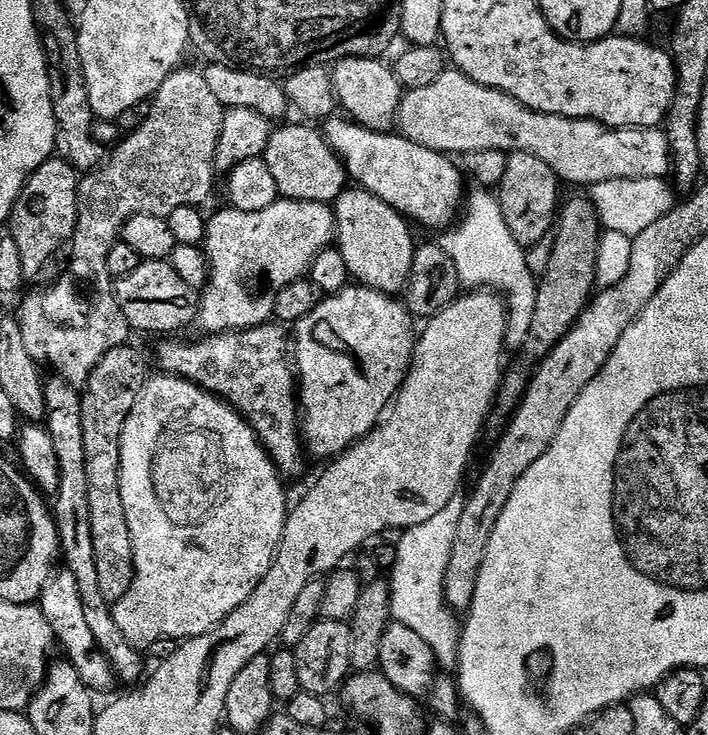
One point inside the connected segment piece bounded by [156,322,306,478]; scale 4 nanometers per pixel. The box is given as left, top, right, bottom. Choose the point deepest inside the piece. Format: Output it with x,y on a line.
252,370

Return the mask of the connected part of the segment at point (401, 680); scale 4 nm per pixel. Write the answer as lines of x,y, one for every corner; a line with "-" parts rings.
392,622
385,634
382,635
381,656
379,661
379,671
399,692
403,692
406,696
413,698
421,698
432,688
432,693
428,698
432,702
432,708
437,712
437,717
452,718
456,711
462,708
462,697
457,681
452,680
436,680
432,684
432,668
436,664
434,651
430,650
430,646
426,646
426,641
414,630
410,630
410,626
402,626
401,624

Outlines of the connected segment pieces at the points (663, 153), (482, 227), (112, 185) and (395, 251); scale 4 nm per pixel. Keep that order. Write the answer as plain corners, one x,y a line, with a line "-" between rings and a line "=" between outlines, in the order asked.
455,70
444,71
442,78
438,78
438,82
430,82
430,86
405,91
396,115
396,122
399,135
435,152
467,154
482,150
498,150
509,154
513,152
534,154
534,158
542,158
542,162
546,162
546,166
550,166
550,170
554,170
554,174
559,176
565,185
591,186
598,182
634,178
663,180
672,172
672,151
667,131
663,127
607,128
606,125
593,120
575,120
554,114
542,114
535,112
533,108
522,106
517,100
498,90
474,82
466,74
=
479,186
473,189
473,192
471,189
467,193
462,219
441,231
438,243
442,250
446,250
446,254
450,254
465,289
495,290
506,297
508,333
504,336
504,342
509,349
520,350
526,342
526,334
530,334
538,280
535,275
532,277
532,268
528,265
529,253
514,238
514,234
510,234
510,226
506,226
499,195
=
187,66
181,67
168,75
166,82
162,82
162,86
157,90
155,96
150,101
152,105
152,113
150,118
146,118
146,122
142,122
142,126
136,132
125,135
122,142
116,144
111,149
110,155
105,159
99,168
87,173
81,179
80,193
78,194
78,222
76,223
76,234
70,241
70,252
72,248
72,257
68,260
68,269
61,274
56,280
53,288
48,288
45,292
32,292
20,304
20,313
18,319
20,329
22,330
22,340
26,342
26,350
30,350
30,358
34,358
37,364
52,368
57,368
59,379
65,380
67,384
73,384
77,390
83,389
88,383
90,374
94,374
94,368
98,366
98,362
102,362
102,358
106,358
106,354
110,354
110,350
115,348
123,348
129,343
128,335
130,329
128,319
122,314
120,303
116,301
116,290
110,270
107,266
107,259
110,258
110,250
120,240
120,232
126,226
126,222
134,214
139,212
149,212
155,216
163,216
167,218
174,210
178,210
178,206
190,206
195,208
203,205
203,200
212,192
212,183
218,177
218,169
216,166
216,151
218,150
218,138
222,134
222,122
224,121
225,108
218,102
218,98
214,98
214,93
210,91
210,86
206,86
206,78
203,71
191,72
=
359,186
349,187
336,200
335,243
346,258
348,275
363,287
379,292
400,294
408,287
417,245
412,244
409,221
386,202
372,196

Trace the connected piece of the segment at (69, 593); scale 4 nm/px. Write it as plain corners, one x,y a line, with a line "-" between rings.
67,570
57,571
52,581
44,587
38,607
42,610
46,622
50,622
50,630
54,630
59,645
64,646
64,652
68,655
65,656
67,663
72,664
74,670
78,670
82,682
89,690
104,692
111,684
117,683
110,662
94,642
94,633
90,631
86,622
82,611
82,598
78,598
78,581
74,579
74,574
70,574

